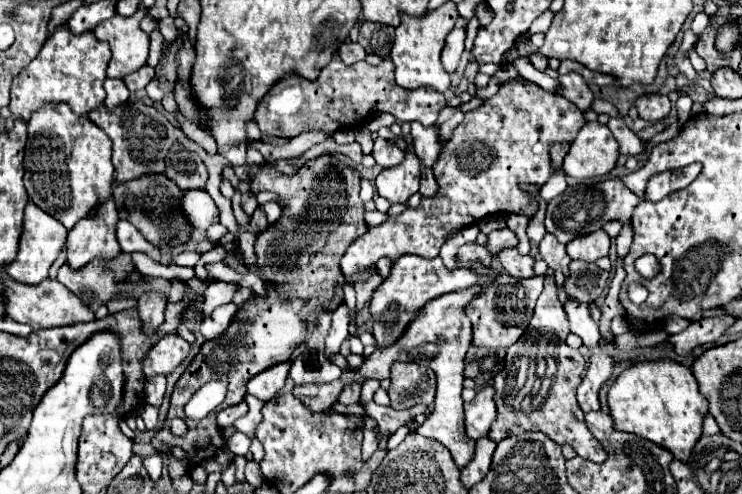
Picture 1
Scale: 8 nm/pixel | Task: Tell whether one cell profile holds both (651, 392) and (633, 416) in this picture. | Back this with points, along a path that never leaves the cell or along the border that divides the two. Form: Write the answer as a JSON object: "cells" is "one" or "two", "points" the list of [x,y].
{"cells":"one","points":[[640,403]]}

